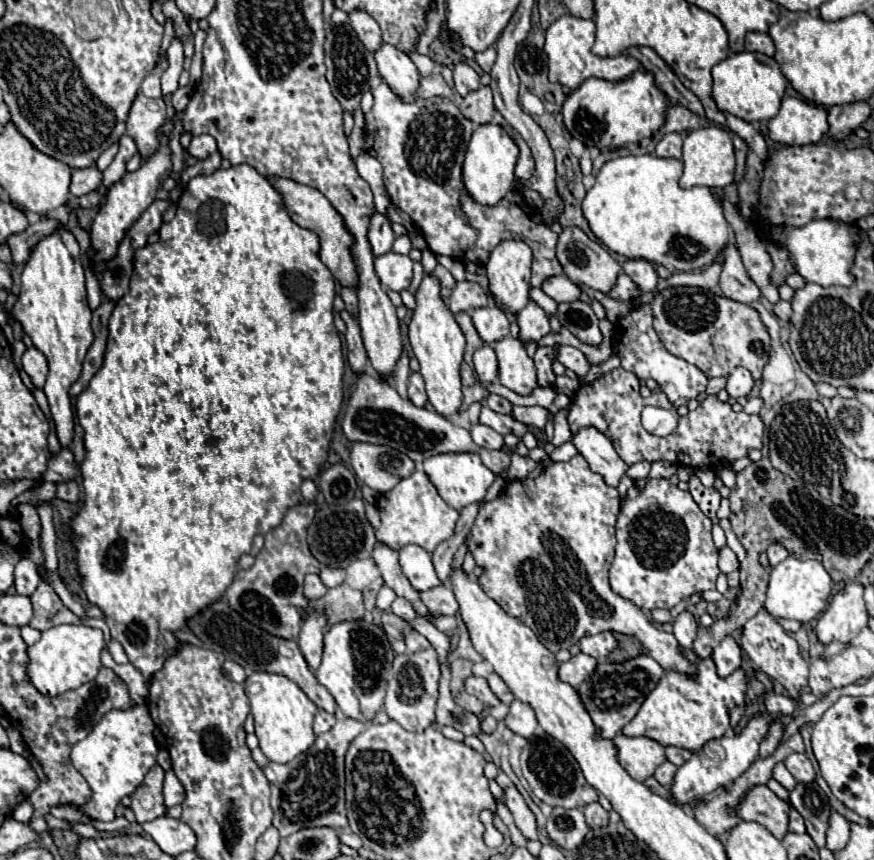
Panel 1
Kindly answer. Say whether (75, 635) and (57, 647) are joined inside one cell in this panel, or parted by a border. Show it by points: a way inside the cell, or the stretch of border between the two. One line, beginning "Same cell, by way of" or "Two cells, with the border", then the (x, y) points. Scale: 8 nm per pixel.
Same cell, by way of (60, 635)

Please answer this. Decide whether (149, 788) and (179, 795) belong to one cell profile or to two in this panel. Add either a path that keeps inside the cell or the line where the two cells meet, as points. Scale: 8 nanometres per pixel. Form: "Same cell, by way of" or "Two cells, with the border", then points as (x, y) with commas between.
Two cells, with the border (164, 771), (164, 786), (162, 793), (165, 806), (168, 809)

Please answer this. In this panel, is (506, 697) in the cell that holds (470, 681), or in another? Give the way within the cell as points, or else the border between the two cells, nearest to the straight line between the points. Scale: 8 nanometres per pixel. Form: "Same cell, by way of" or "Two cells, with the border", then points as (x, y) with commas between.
Two cells, with the border (487, 679), (487, 682), (489, 683), (489, 686), (491, 687), (493, 694), (495, 694), (495, 696), (499, 698), (500, 703)

